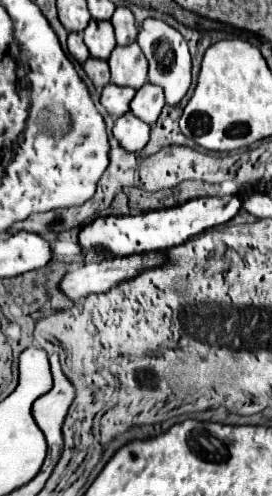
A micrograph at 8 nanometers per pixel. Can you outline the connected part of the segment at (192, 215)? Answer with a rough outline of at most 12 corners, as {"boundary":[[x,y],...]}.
{"boundary":[[243,195],[199,197],[135,217],[99,217],[83,253],[165,251],[231,221]]}

